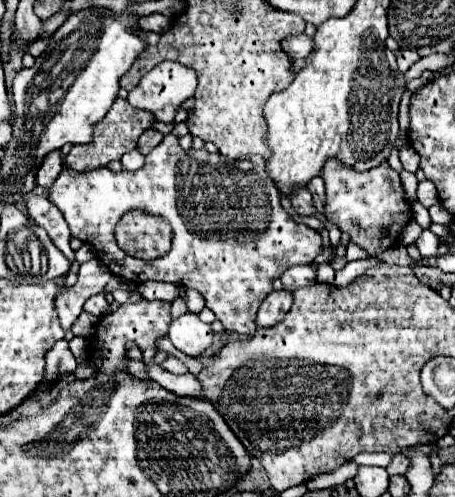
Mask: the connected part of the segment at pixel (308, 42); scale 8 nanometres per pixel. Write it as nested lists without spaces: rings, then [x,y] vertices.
[[[297,34],[283,40],[283,50],[293,60],[307,58],[311,54],[311,48],[313,48],[313,36],[307,36],[307,34]]]

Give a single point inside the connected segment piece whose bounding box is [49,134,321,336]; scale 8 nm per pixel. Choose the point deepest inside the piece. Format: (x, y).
(231, 237)

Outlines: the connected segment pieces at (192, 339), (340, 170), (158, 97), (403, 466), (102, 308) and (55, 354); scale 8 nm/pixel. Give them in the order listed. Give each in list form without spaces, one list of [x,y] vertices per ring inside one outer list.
[[[187,312],[171,322],[169,340],[177,350],[195,358],[201,356],[213,344],[213,330],[209,324],[201,322],[197,314]]]
[[[329,160],[321,178],[327,188],[327,220],[337,224],[355,244],[361,244],[371,256],[393,246],[401,230],[411,220],[411,206],[405,200],[399,174],[385,162],[369,172],[355,172],[337,160]]]
[[[163,62],[163,64],[155,66],[151,72],[147,72],[147,76],[141,78],[139,86],[129,92],[129,104],[133,108],[155,114],[155,118],[165,124],[171,124],[177,110],[181,108],[181,104],[195,94],[195,88],[197,88],[197,76],[191,68],[185,68],[177,62]]]
[[[397,454],[397,456],[393,458],[393,462],[387,466],[387,472],[389,472],[389,474],[405,474],[405,470],[409,468],[410,464],[409,458]]]
[[[99,294],[99,296],[89,298],[89,300],[85,302],[85,312],[91,312],[91,314],[95,314],[95,316],[105,316],[105,314],[109,312],[109,304],[107,304],[105,296]]]
[[[59,340],[49,352],[47,352],[47,368],[45,368],[45,380],[61,380],[67,374],[73,374],[77,368],[77,362],[69,350],[67,340]]]

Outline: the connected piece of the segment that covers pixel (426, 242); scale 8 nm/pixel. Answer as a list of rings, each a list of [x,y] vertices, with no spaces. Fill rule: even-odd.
[[[423,230],[421,236],[415,240],[415,246],[419,248],[419,252],[421,252],[423,258],[431,258],[431,256],[437,256],[439,238],[431,230]]]

